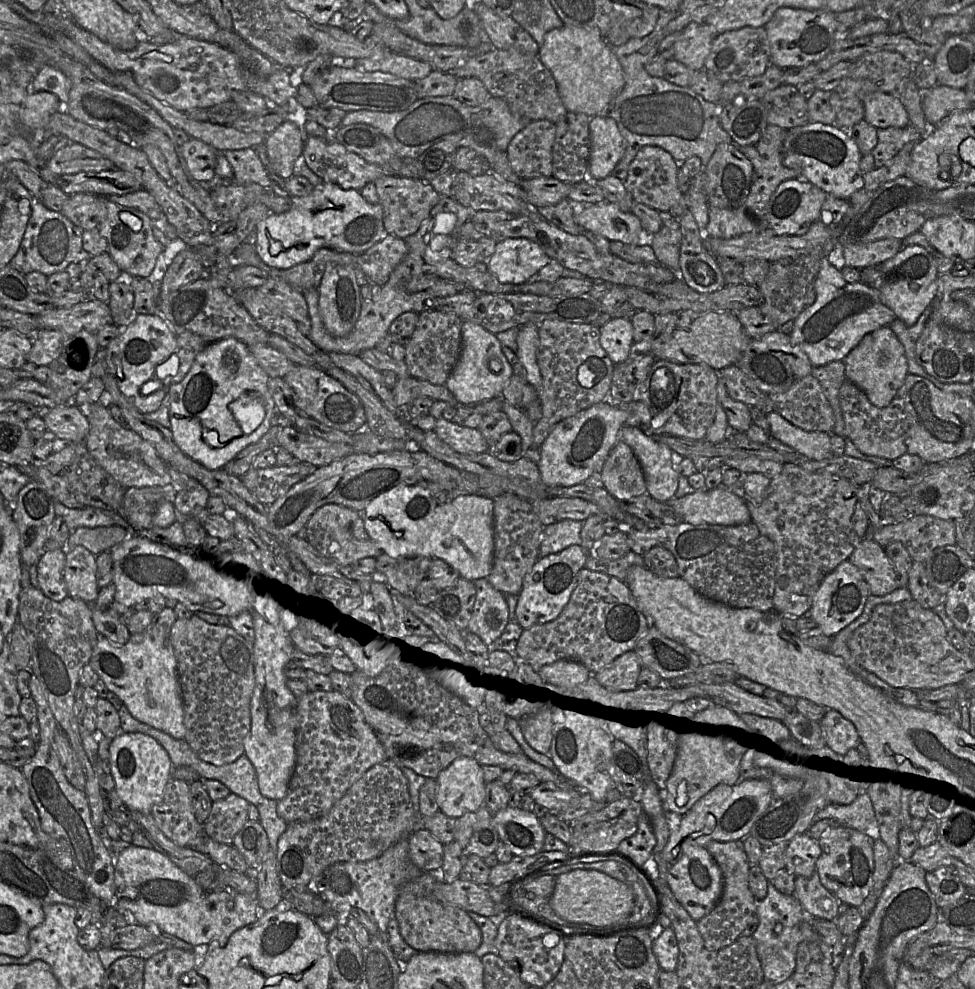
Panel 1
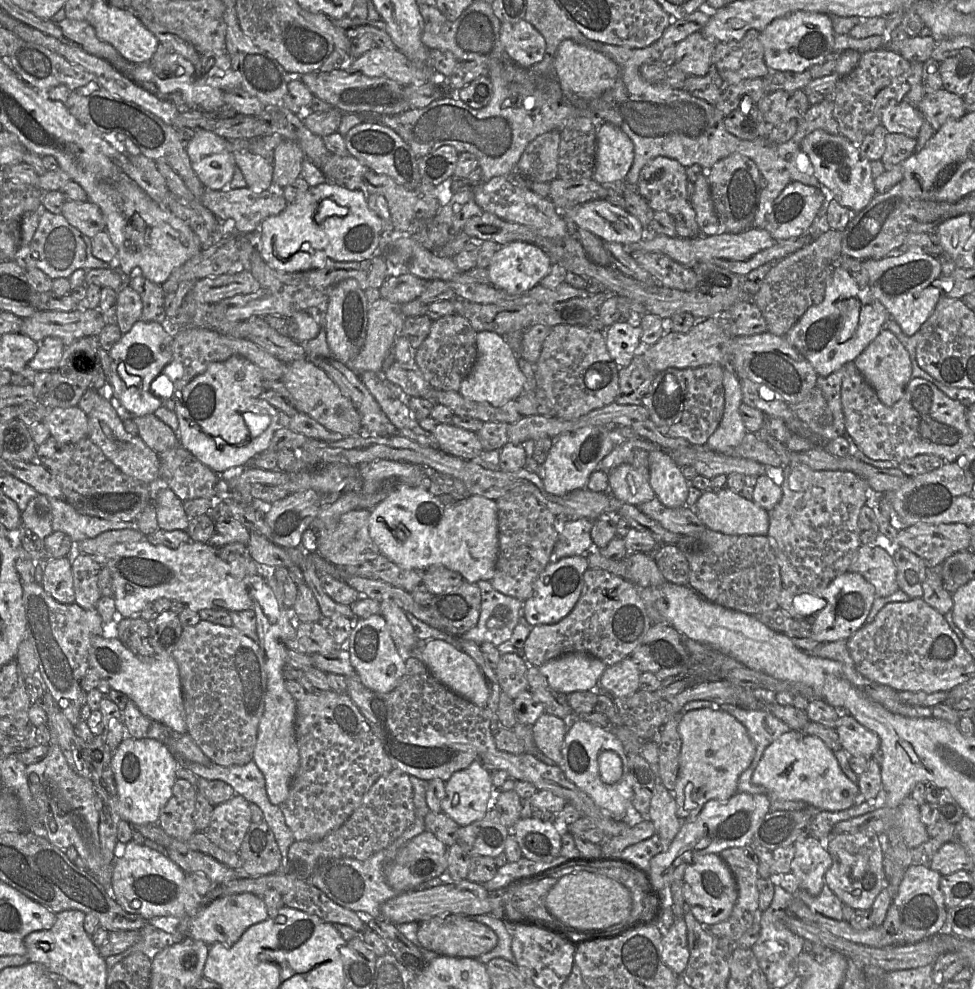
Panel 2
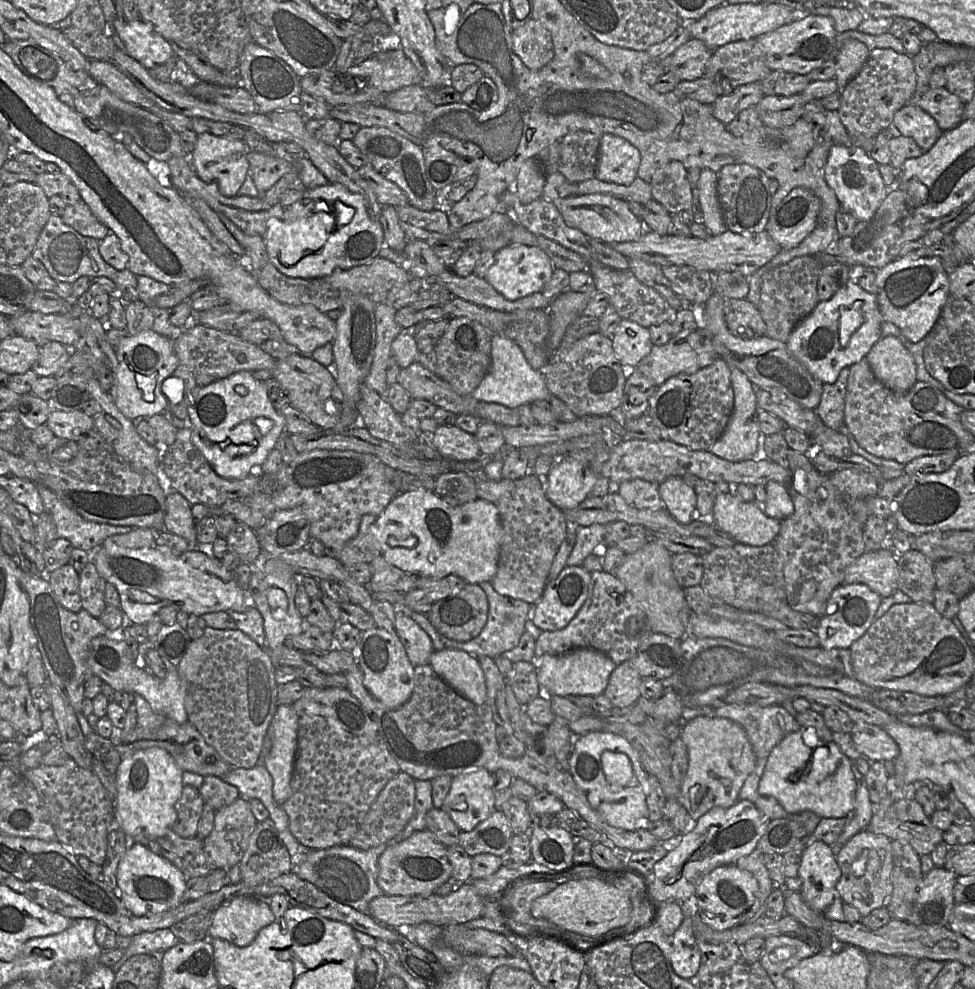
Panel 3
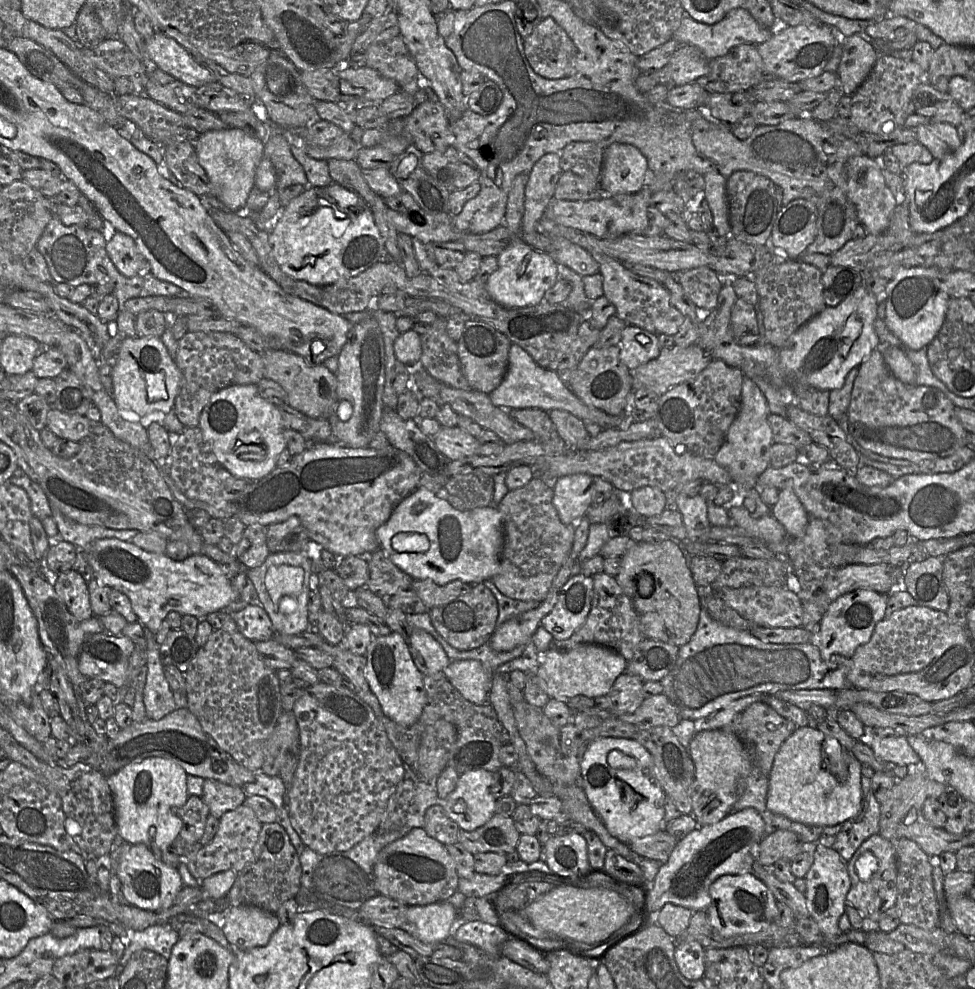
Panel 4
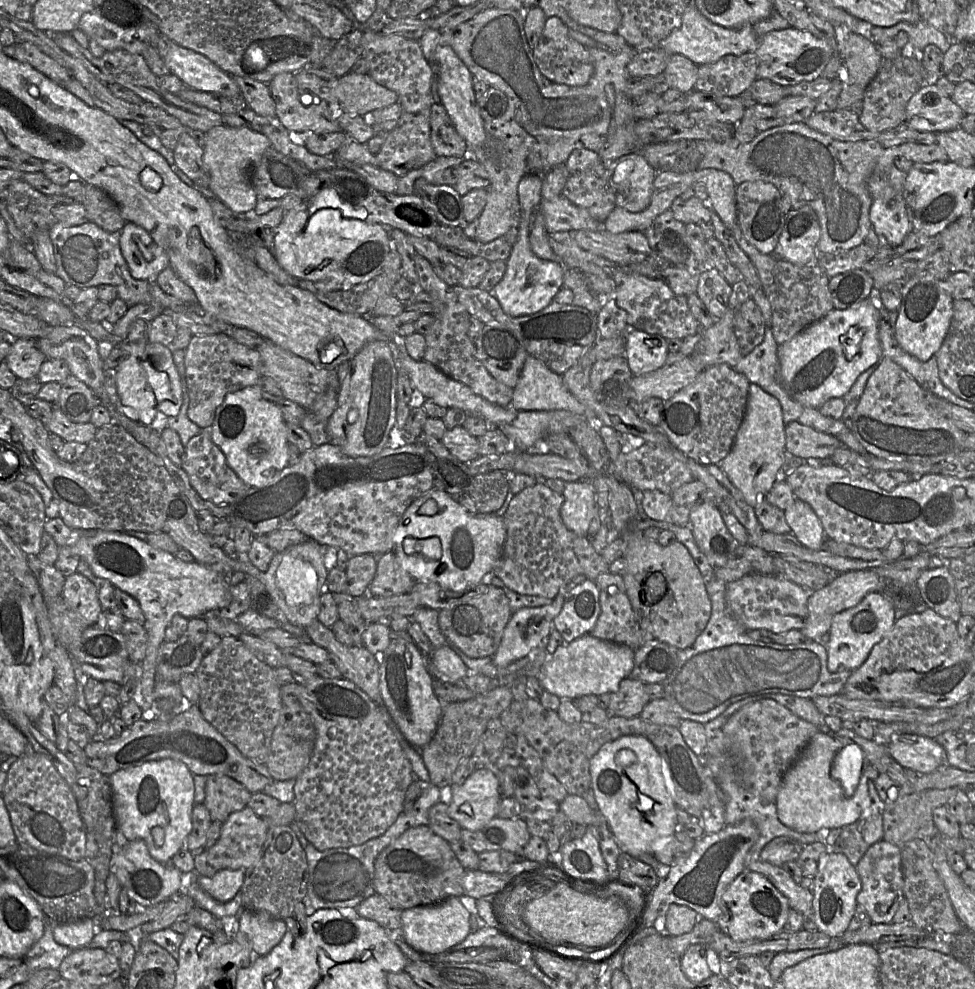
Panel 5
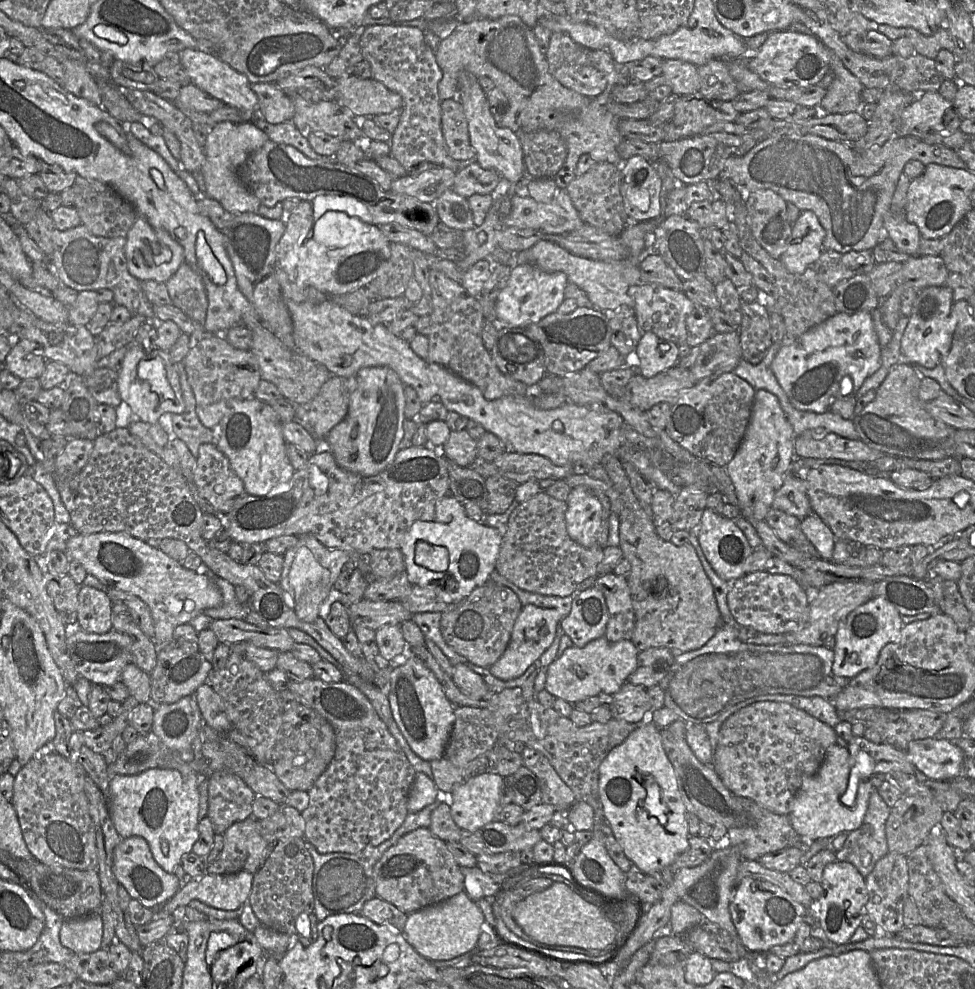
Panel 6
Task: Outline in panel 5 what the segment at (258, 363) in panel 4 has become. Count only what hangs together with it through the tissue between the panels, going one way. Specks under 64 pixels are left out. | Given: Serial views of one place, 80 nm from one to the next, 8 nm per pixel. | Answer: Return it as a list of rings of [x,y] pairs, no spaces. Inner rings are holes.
[[[228,334],[194,335],[185,349],[185,382],[189,394],[188,418],[201,429],[209,429],[217,408],[229,393],[258,384],[261,374],[261,358],[256,349],[237,343]]]

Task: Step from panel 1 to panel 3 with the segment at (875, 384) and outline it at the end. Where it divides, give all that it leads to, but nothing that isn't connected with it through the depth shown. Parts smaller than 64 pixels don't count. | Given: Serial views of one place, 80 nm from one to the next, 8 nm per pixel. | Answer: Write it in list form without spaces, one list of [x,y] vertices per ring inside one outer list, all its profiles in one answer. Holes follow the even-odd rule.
[[[883,336],[865,357],[875,376],[895,393],[909,391],[917,382],[916,364],[895,336]]]

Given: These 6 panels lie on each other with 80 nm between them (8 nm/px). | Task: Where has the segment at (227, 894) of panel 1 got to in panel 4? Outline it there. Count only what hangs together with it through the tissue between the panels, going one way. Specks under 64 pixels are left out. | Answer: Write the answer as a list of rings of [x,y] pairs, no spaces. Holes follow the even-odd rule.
[[[126,842],[120,847],[116,875],[121,882],[121,889],[126,902],[150,912],[169,908],[177,893],[184,887],[177,867],[170,867],[156,858],[143,843],[129,844]],[[245,904],[228,907],[216,918],[216,921],[220,923],[227,941],[237,950],[248,950],[267,945],[273,933],[281,925],[276,914]]]

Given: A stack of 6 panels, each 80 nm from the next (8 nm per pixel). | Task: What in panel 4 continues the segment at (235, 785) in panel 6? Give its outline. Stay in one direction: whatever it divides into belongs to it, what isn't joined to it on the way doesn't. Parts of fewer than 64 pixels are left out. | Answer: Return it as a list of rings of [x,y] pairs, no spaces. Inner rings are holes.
[[[205,779],[203,784],[202,801],[209,808],[209,815],[219,819],[227,812],[238,808],[244,804],[247,795],[243,788],[231,786],[226,783]]]

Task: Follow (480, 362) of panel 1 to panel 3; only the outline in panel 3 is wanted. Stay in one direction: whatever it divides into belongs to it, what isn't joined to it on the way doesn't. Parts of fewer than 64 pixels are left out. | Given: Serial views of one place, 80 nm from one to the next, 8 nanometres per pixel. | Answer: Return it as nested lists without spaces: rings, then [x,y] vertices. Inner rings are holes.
[[[494,334],[491,338],[490,367],[471,397],[479,402],[494,403],[507,408],[529,405],[536,400],[547,401],[550,393],[540,370],[534,370],[527,362],[522,350],[513,341]]]

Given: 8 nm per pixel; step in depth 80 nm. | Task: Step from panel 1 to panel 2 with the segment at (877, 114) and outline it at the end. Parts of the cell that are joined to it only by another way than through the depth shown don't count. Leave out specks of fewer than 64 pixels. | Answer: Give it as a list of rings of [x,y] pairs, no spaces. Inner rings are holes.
[[[891,101],[882,111],[881,125],[890,133],[917,138],[925,121],[920,110],[906,101]]]

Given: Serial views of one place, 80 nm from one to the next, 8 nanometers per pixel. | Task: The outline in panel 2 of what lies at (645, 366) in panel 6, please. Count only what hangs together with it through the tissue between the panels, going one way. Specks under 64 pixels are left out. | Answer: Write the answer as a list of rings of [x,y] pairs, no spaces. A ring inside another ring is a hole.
[[[618,321],[604,329],[607,350],[621,369],[627,367],[640,349],[642,328],[633,326],[627,321]]]

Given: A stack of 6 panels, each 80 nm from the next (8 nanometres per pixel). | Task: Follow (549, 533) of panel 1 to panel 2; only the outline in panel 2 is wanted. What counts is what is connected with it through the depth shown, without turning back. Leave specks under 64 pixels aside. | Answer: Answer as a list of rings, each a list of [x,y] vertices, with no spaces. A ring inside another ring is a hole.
[[[589,519],[559,522],[559,537],[550,556],[550,563],[564,557],[587,555],[594,549],[591,538],[592,526],[593,521]]]

